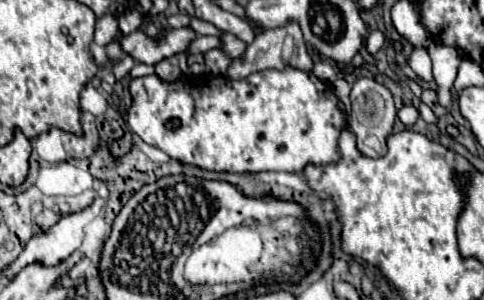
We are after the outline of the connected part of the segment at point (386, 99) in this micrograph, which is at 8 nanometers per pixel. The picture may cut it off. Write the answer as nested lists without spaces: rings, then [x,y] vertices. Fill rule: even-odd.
[[[358,77],[356,83],[352,85],[350,101],[352,101],[352,121],[356,123],[352,125],[352,131],[358,135],[358,149],[364,149],[368,157],[382,157],[386,153],[386,137],[392,133],[392,125],[396,119],[392,93],[384,85],[376,83],[374,79]],[[370,135],[374,139],[368,139]]]

